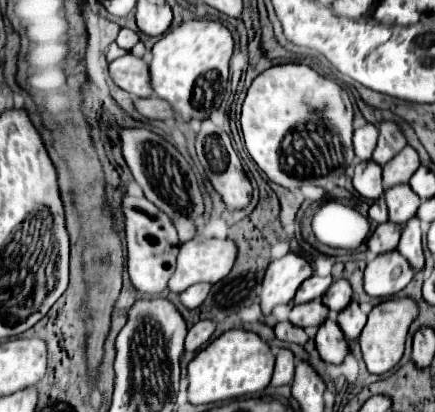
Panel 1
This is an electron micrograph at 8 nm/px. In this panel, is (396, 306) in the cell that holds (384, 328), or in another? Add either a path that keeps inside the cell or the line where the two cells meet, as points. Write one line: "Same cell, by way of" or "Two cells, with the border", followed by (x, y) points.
Same cell, by way of (391, 319)

